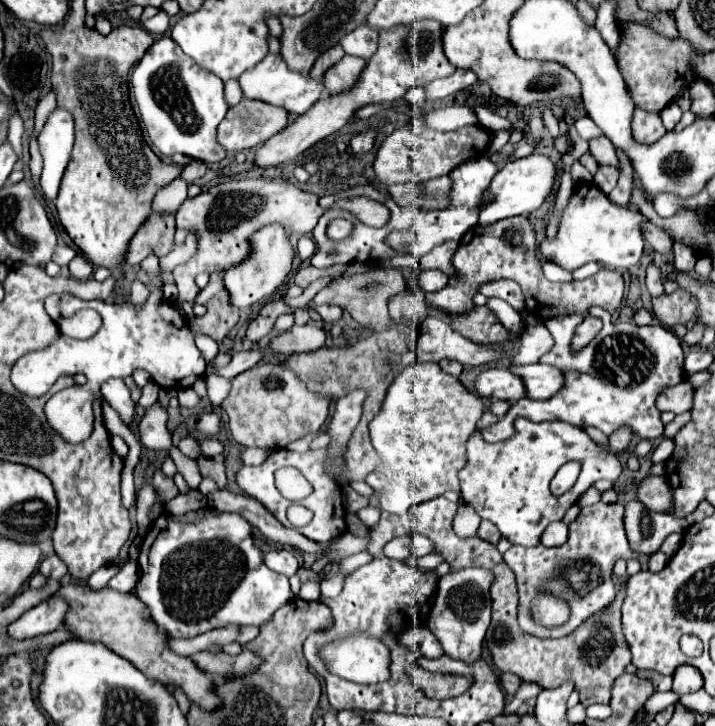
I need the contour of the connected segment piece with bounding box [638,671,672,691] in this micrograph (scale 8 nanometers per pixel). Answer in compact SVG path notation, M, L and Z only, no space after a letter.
M640 671L638 675L640 675L642 679L650 679L656 691L670 691L670 689L672 689L672 677L660 677L658 673L652 673L652 675L648 675L646 671Z

